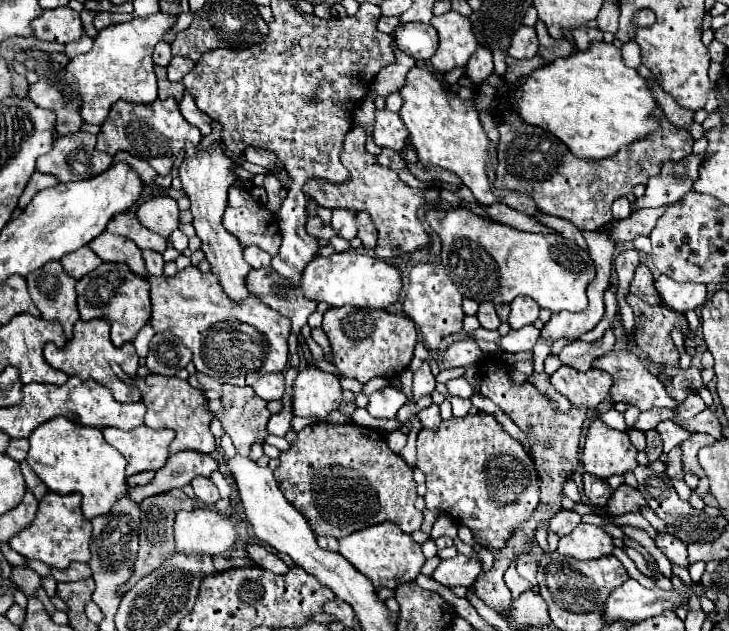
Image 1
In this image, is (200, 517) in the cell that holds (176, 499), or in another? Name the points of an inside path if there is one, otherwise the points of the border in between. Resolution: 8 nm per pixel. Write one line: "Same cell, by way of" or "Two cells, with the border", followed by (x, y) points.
Two cells, with the border (175, 552), (174, 525), (176, 515), (180, 511), (190, 512), (191, 510), (194, 510), (196, 504)

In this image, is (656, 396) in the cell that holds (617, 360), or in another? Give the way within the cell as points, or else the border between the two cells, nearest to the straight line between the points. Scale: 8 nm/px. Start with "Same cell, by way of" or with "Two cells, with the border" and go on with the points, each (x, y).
Same cell, by way of (638, 373)

